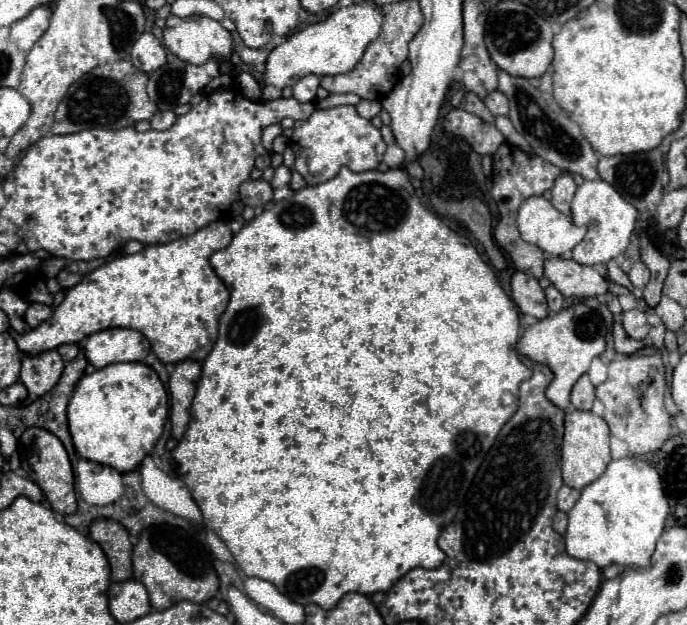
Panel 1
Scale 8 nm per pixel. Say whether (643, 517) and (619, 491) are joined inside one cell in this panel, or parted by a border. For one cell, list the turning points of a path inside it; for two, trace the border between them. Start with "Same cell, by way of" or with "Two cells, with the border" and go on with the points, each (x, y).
Same cell, by way of (633, 503)

